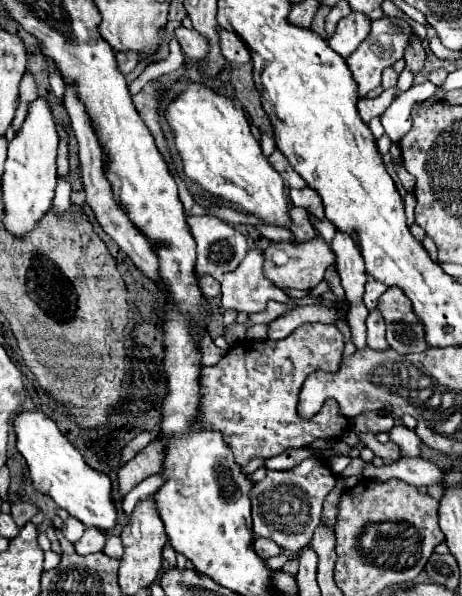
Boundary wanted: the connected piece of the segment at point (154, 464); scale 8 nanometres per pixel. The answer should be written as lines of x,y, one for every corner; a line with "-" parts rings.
160,438
152,440
142,452
138,452
130,462
126,462
124,468
120,468
118,482
120,482
120,494
122,496
126,496
146,476
160,472
160,466
162,466
160,462
164,456
164,444
166,442

